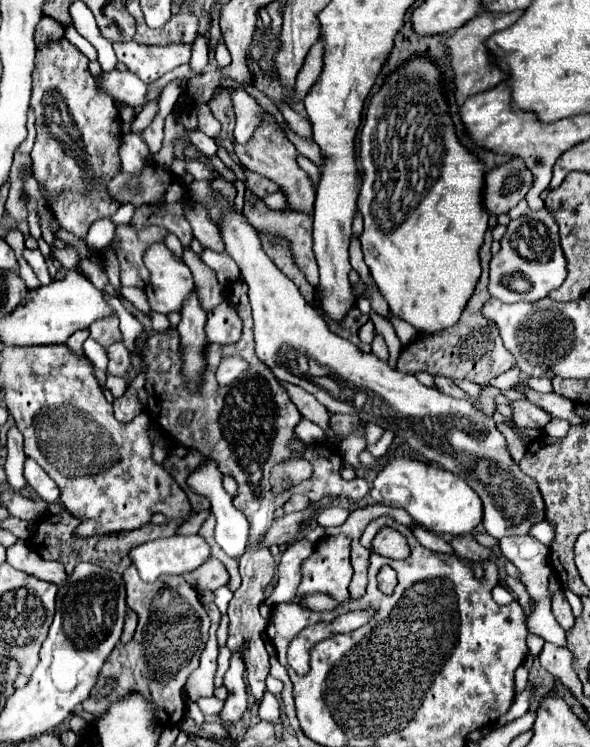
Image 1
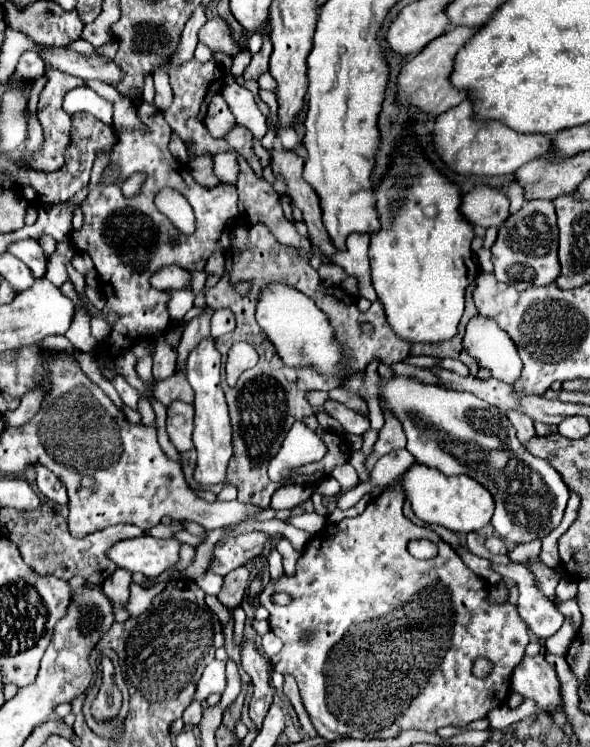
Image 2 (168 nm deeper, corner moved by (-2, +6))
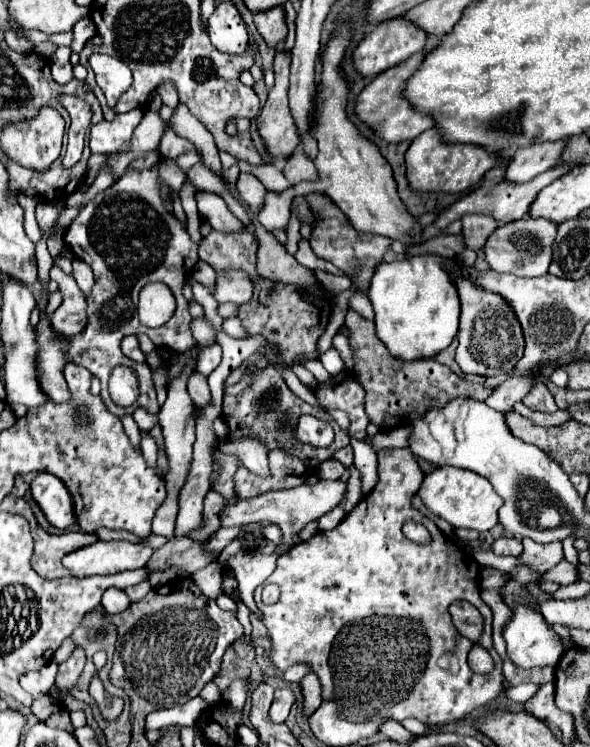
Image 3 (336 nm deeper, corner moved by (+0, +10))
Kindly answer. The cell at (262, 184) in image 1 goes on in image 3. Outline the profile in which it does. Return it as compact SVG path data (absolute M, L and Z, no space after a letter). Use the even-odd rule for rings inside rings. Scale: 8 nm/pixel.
M280 6L266 10L264 14L256 14L254 24L256 24L260 36L266 38L264 42L268 44L268 48L276 48L286 38L288 28L286 28L286 20L284 20L284 10Z

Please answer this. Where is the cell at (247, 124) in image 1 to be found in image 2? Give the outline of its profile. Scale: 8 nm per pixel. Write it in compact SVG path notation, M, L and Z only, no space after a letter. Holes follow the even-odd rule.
M278 130L278 138L282 142L282 148L284 150L292 150L292 152L298 152L298 148L302 146L300 144L300 136L296 132L288 132L288 130Z

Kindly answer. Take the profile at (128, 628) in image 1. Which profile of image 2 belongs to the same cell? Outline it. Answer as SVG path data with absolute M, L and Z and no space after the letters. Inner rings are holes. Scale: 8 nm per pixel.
M172 576L170 578L166 578L164 582L158 582L158 584L154 584L152 588L142 588L140 584L130 584L130 602L126 604L126 608L130 610L130 614L132 616L140 616L142 612L146 612L148 608L150 608L150 604L152 604L152 600L168 586L168 582L170 580L174 580Z

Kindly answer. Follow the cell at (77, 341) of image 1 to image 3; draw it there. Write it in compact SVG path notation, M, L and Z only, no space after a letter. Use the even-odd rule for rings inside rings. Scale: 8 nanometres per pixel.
M144 432L142 434L142 440L140 440L140 448L144 452L144 458L150 466L156 466L156 442L154 438L150 436L150 432Z

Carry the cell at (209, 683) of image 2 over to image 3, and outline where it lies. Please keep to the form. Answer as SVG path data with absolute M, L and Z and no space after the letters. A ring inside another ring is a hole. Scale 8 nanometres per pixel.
M200 696L188 700L184 706L174 706L174 708L166 708L166 710L158 710L158 712L150 712L146 718L146 728L154 730L154 728L162 728L168 724L178 724L178 726L194 726L198 722L198 718L204 714L204 710L208 708L208 702L202 700Z

